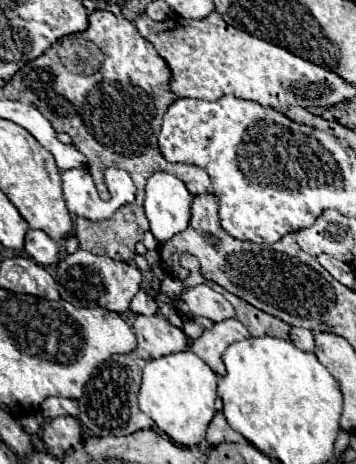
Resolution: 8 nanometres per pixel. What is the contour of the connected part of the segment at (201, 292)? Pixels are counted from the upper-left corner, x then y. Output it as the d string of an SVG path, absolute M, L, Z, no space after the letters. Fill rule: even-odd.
M201 285L193 287L189 291L183 291L179 297L179 309L185 315L201 315L211 321L225 321L235 317L233 305L219 293L215 293L211 287Z

